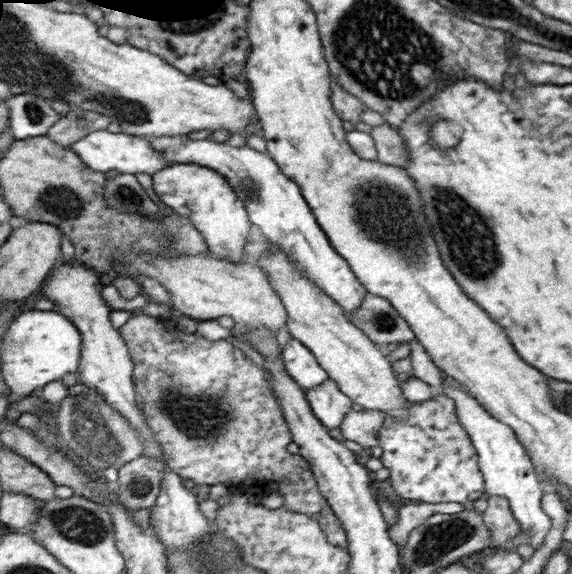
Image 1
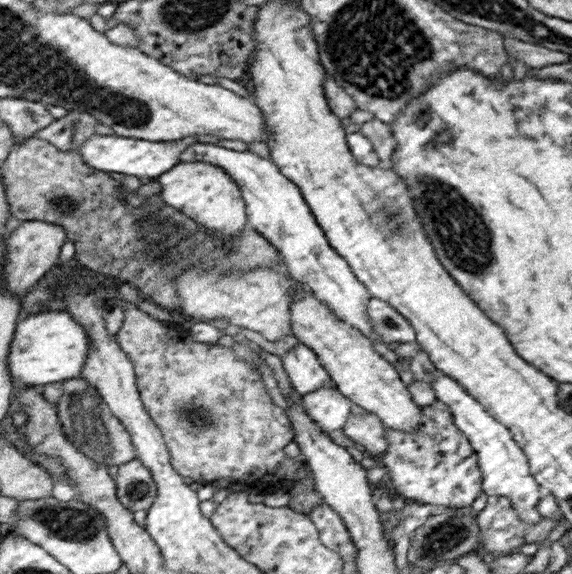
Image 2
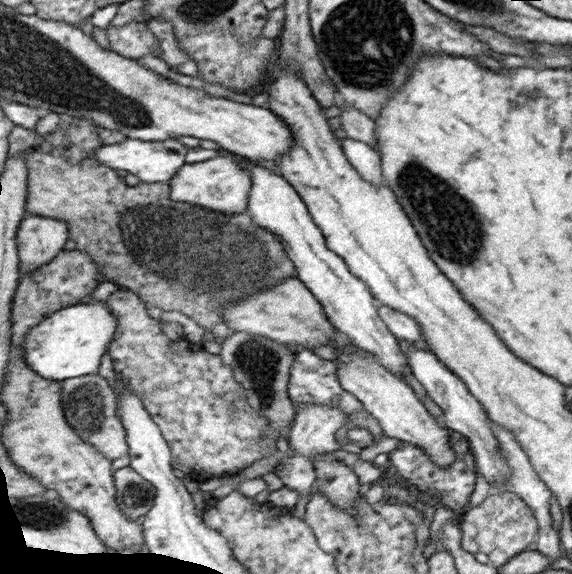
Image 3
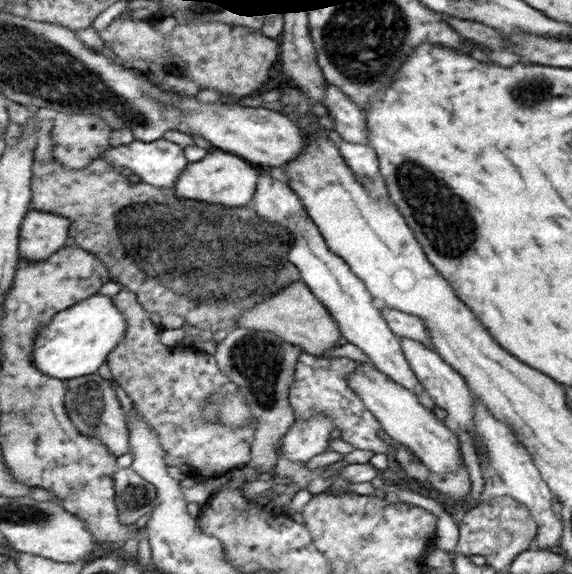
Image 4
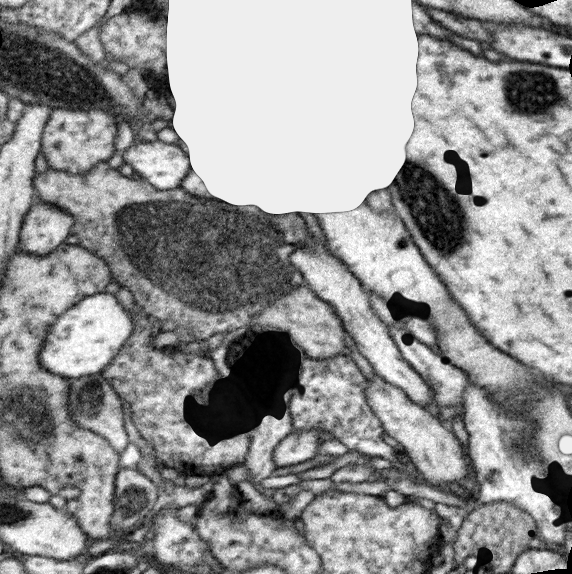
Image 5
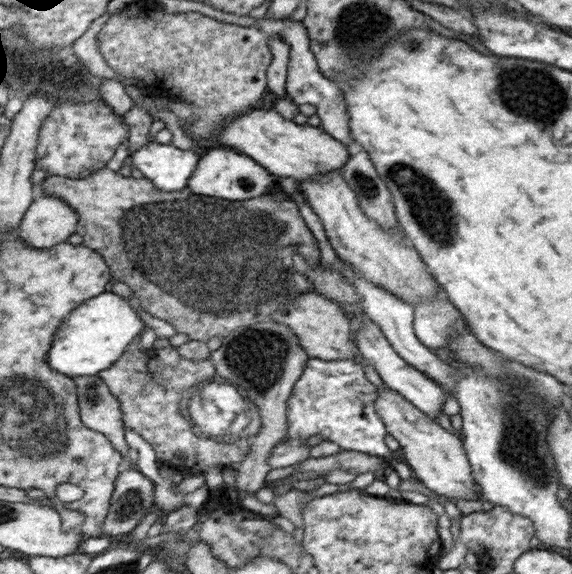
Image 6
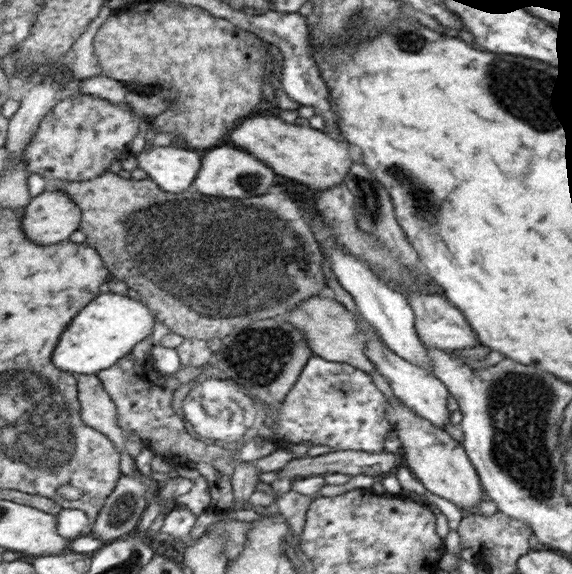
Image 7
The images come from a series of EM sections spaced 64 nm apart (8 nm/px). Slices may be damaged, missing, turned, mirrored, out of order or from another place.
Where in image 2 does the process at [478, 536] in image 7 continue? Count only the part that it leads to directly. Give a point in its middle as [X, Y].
[502, 529]

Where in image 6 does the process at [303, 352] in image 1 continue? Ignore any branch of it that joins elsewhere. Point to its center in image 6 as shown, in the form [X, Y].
[332, 399]

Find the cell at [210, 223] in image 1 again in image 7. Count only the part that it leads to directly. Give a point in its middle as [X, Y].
[231, 173]

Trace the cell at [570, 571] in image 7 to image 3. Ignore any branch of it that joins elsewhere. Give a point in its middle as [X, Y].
[528, 563]

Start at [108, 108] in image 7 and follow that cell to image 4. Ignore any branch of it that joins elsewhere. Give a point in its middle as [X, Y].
[79, 140]

